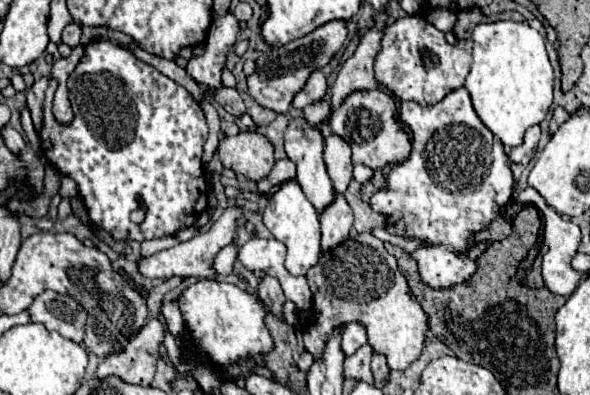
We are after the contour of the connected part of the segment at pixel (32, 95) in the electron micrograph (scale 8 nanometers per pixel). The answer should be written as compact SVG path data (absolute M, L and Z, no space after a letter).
M41 77L37 79L29 91L27 91L27 107L31 111L31 117L33 117L33 125L35 125L35 131L41 131L41 123L43 123L43 113L41 113L41 107L43 107L43 99L45 99L45 89L49 85L49 77Z

